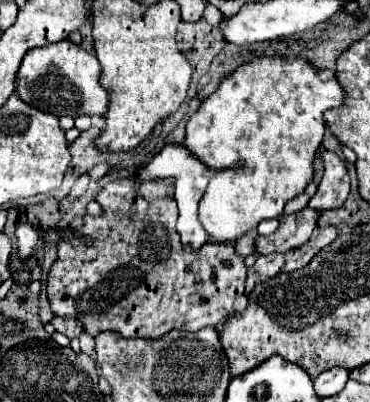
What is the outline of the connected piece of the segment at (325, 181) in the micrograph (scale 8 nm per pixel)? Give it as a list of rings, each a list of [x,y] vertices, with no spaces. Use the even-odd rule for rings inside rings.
[[[325,150],[321,154],[325,174],[317,186],[315,196],[309,200],[311,208],[317,208],[319,212],[339,208],[347,196],[349,196],[349,172],[347,172],[347,162],[337,156],[335,152]]]

